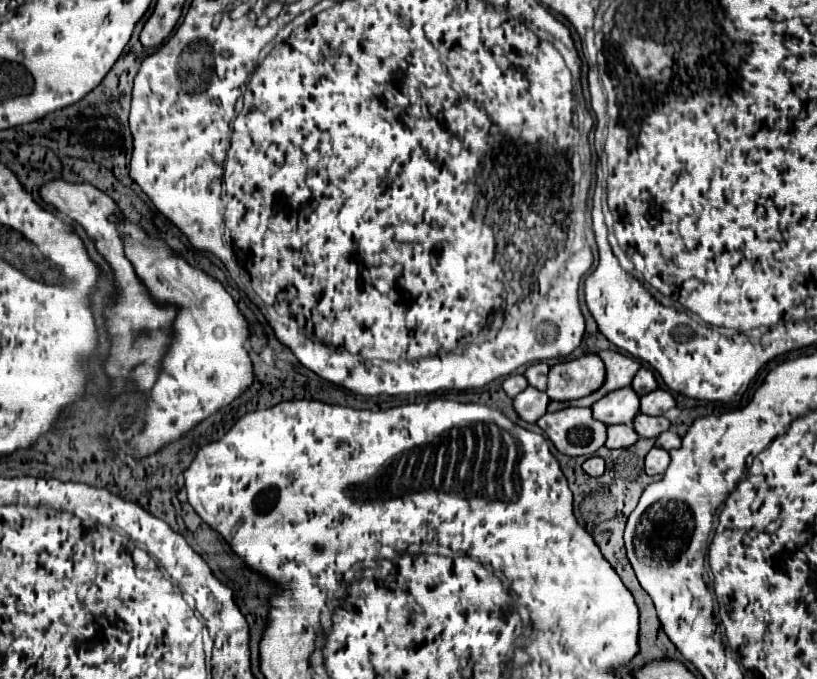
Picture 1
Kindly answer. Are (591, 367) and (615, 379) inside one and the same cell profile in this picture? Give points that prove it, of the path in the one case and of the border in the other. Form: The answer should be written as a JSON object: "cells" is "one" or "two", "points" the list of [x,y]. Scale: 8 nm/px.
{"cells":"two","points":[[551,400],[573,401],[587,397],[600,389],[606,380],[606,366],[598,354]]}

